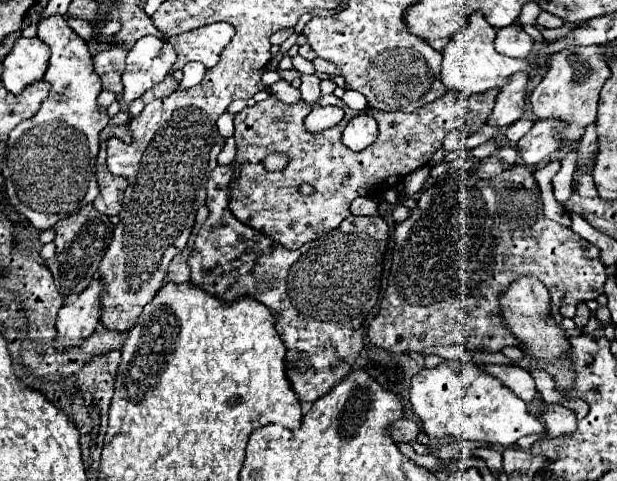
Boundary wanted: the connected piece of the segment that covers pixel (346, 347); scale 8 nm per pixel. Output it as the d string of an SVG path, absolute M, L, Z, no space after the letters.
M236 163L228 167L218 167L208 181L206 207L210 211L204 221L194 249L190 253L190 281L198 287L206 287L210 293L220 295L224 301L234 301L240 295L254 295L260 303L270 307L276 315L276 331L286 345L286 375L294 385L294 391L302 403L314 403L326 395L340 379L344 379L364 347L364 329L368 315L378 305L380 297L380 277L384 269L384 253L388 247L388 225L380 215L356 217L350 215L342 221L338 229L328 231L320 239L304 243L300 249L290 251L266 237L264 233L240 223L230 213L229 185Z

